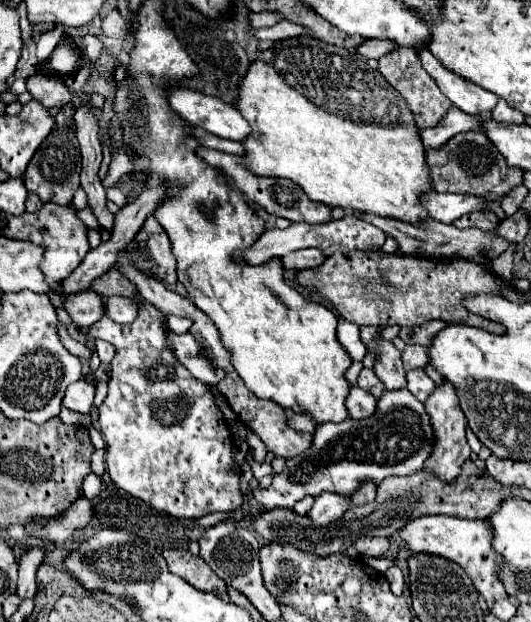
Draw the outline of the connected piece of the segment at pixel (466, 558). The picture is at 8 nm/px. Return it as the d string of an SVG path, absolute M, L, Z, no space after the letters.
M420 516L408 520L400 528L400 538L408 544L412 552L424 552L440 558L448 558L464 568L474 582L474 588L484 596L486 602L496 602L508 598L504 586L500 584L496 572L500 568L500 556L492 550L492 528L484 520L466 520L456 516Z

